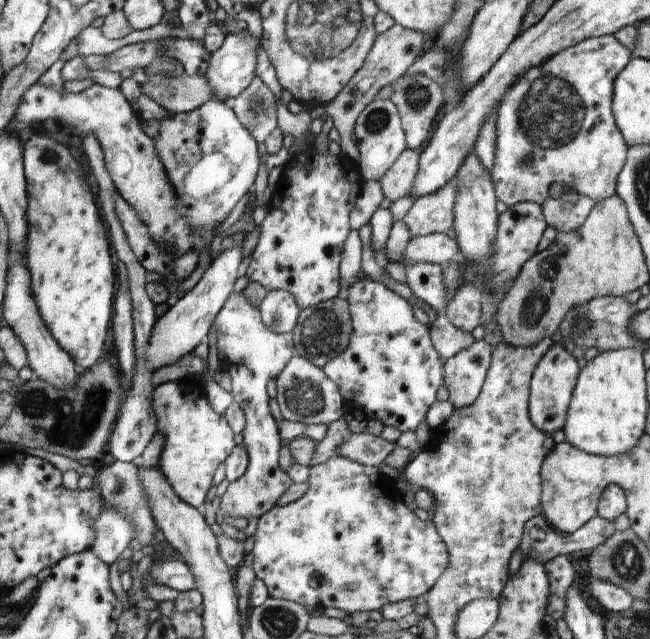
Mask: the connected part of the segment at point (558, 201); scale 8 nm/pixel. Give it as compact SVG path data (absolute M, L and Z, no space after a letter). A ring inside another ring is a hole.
M569 187L569 190L560 198L544 200L542 208L547 226L560 232L568 232L579 228L595 204L595 200L580 196Z

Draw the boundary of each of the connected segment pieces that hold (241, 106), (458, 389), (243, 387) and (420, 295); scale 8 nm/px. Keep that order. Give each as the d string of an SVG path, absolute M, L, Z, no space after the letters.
M256 77L242 94L235 96L230 107L255 139L265 142L277 127L276 99L271 90Z
M476 341L447 360L444 376L454 409L470 407L482 392L486 370L492 356L488 341Z
M242 292L232 295L226 302L225 306L216 316L217 330L217 348L224 351L222 359L223 368L228 371L232 381L232 396L234 402L238 403L243 410L245 416L245 427L243 428L243 445L248 453L248 466L246 472L231 482L224 494L221 496L219 508L225 516L238 518L260 518L266 515L272 507L279 503L281 496L286 492L286 489L293 483L285 470L282 470L279 465L279 456L281 452L280 437L278 436L278 426L276 420L270 414L268 408L268 380L276 378L286 363L295 354L294 336L292 333L280 334L274 332L272 328L265 326L258 307L251 306L246 302Z
M406 263L406 284L414 294L414 299L430 306L437 312L444 312L450 305L446 303L444 288L444 266L432 263Z

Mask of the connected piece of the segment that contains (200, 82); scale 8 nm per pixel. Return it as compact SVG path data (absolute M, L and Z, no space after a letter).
M185 72L178 77L150 74L140 86L145 96L166 109L168 114L189 113L213 98L206 77L188 76Z

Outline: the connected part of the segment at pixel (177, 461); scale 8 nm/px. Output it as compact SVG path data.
M167 381L154 390L154 409L158 416L159 432L164 436L158 468L169 480L176 494L186 504L200 508L210 490L216 468L227 459L236 442L223 414L214 412L205 394L189 390L188 382Z

